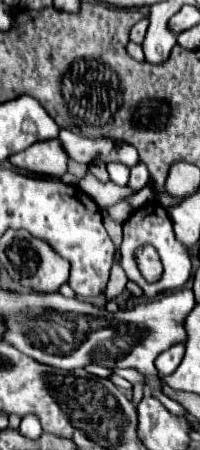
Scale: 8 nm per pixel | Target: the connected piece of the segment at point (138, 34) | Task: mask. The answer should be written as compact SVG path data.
M145 18L145 20L141 20L141 22L137 22L137 24L131 28L131 34L129 34L131 42L135 42L135 44L141 44L141 42L143 42L143 38L145 38L147 26L149 26L149 20L147 20L147 18Z

